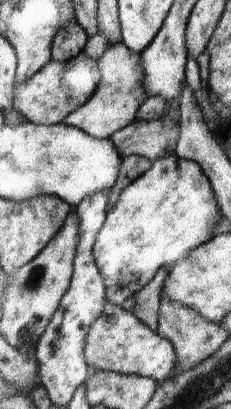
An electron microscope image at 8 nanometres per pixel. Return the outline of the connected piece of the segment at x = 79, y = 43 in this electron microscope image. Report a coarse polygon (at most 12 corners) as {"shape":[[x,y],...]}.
{"shape":[[75,22],[53,40],[52,61],[72,62],[89,31]]}

